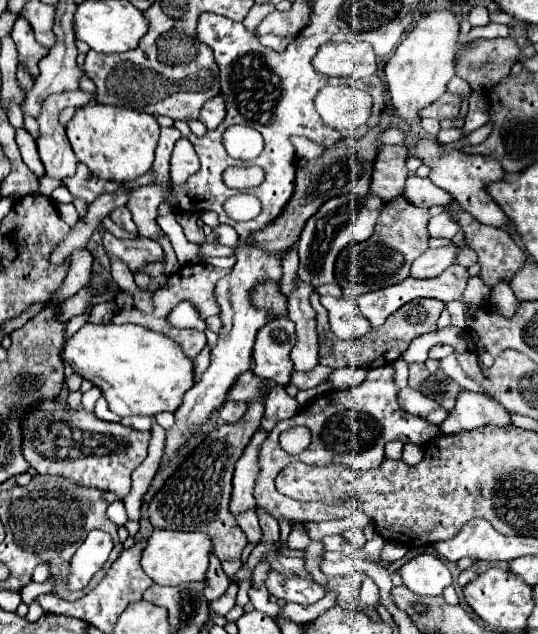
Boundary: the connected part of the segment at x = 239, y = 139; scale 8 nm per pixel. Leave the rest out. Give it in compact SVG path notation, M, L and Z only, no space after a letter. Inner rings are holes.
M231 125L223 133L223 145L235 159L255 159L263 151L263 137L251 127Z

